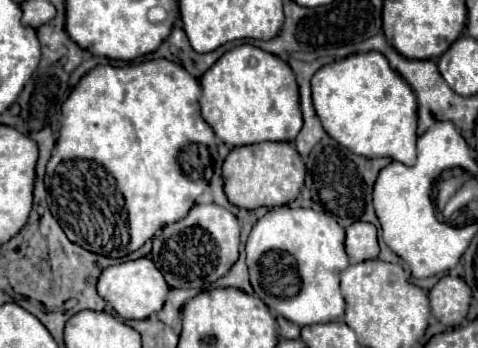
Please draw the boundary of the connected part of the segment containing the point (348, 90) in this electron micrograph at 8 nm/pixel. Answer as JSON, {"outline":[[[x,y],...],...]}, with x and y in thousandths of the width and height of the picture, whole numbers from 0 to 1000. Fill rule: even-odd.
{"outline":[[[743,152],[672,193],[651,227],[651,261],[676,371],[709,417],[759,451],[818,451],[847,474],[868,468],[868,267],[797,152]]]}

